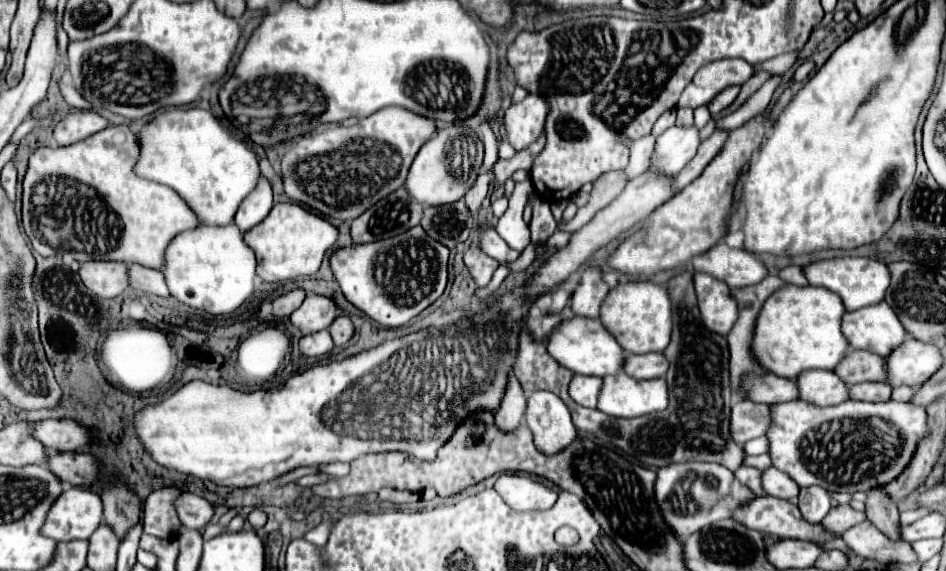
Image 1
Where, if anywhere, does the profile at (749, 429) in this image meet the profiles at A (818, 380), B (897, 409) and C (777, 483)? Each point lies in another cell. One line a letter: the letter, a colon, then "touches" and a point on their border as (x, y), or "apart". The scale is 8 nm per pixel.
A: apart
B: touches (771, 419)
C: apart

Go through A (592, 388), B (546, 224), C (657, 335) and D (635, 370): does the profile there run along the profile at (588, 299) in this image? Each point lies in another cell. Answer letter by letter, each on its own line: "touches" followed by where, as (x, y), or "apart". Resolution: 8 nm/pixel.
A: apart
B: apart
C: touches (601, 303)
D: apart

